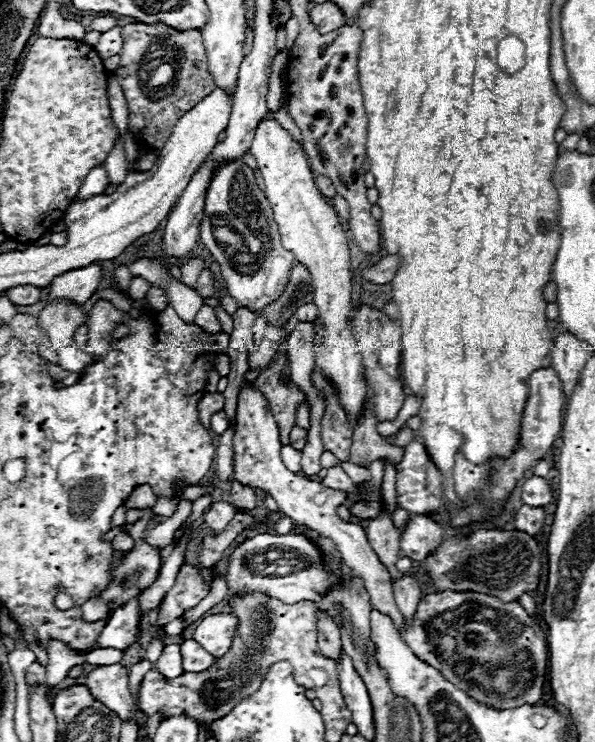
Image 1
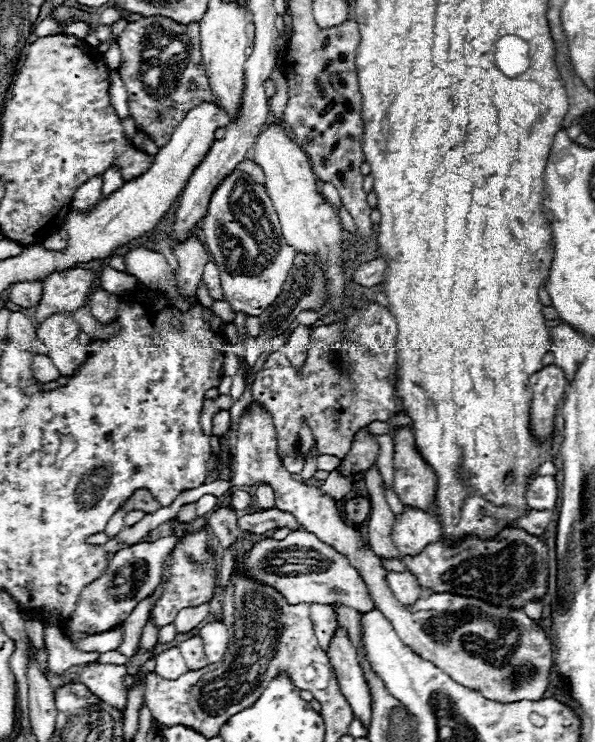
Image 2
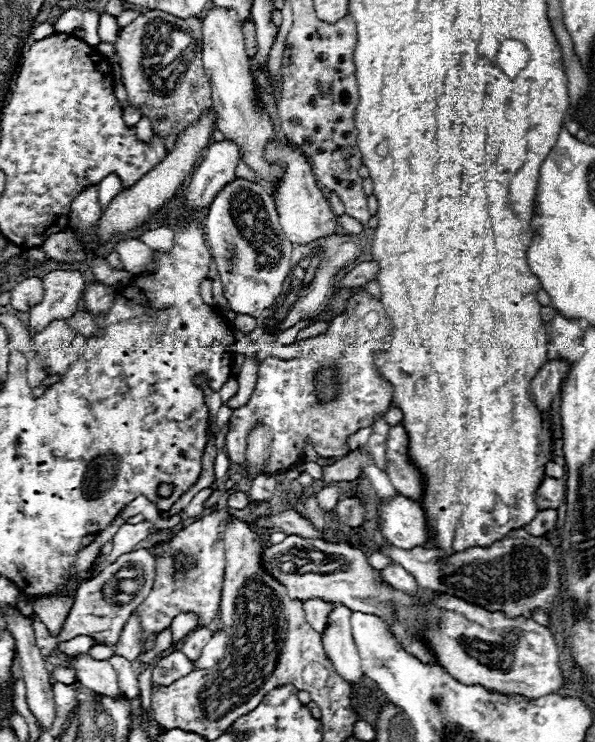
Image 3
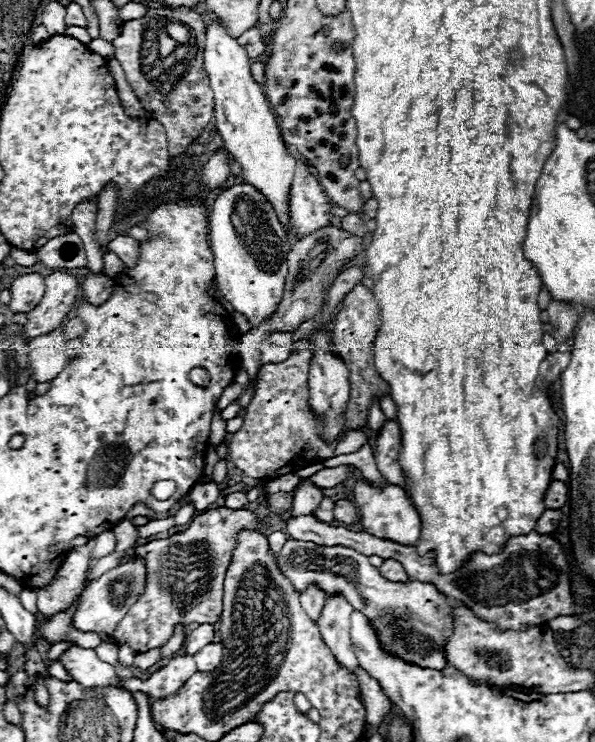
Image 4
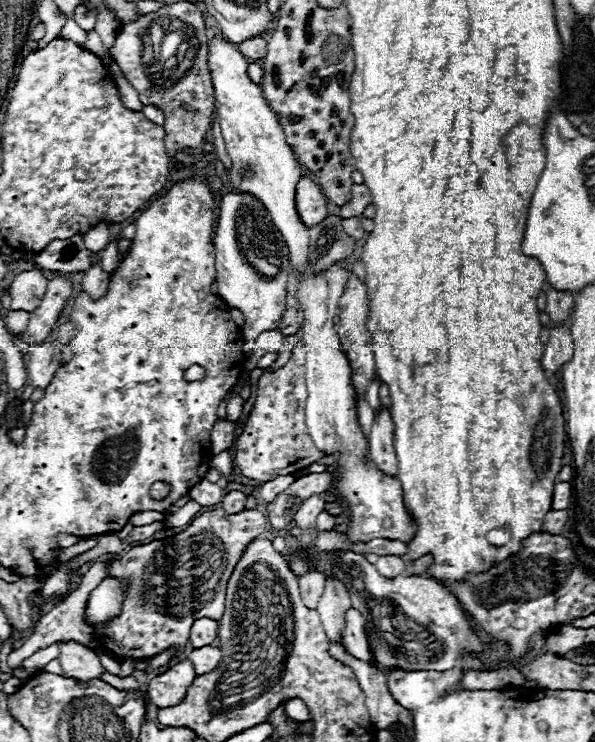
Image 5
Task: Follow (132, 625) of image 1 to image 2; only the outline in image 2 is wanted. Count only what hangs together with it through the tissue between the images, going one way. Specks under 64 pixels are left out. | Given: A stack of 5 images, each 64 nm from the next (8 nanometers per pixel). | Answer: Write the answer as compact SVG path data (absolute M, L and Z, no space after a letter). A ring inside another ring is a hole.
M124 622L118 628L112 628L110 632L94 634L74 646L84 652L108 652L108 650L116 650L122 644L122 638L124 638Z

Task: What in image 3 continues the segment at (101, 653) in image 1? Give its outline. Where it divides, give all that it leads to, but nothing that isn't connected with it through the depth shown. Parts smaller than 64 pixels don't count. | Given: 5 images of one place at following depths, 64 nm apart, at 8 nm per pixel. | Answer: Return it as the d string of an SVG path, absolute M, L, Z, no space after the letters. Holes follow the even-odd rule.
M110 656L108 662L118 670L118 678L120 678L120 688L128 698L134 698L140 694L138 690L138 680L136 680L136 672L132 670L132 662L122 660L122 656Z

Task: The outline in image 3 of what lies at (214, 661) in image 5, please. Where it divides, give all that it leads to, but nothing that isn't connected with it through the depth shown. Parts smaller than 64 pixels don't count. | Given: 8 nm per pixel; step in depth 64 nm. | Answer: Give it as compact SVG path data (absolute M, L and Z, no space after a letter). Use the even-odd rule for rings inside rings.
M220 628L214 630L212 638L208 640L206 648L200 654L200 660L198 660L196 668L212 668L212 666L216 666L220 662L220 658L224 656L224 652L226 652L226 644L228 644L226 632L220 630Z

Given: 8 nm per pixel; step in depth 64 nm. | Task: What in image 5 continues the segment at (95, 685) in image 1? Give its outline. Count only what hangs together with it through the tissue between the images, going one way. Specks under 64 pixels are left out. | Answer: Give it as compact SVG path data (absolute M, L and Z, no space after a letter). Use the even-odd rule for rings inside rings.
M58 642L58 646L60 646L58 662L66 676L88 682L102 678L102 674L106 672L98 654L92 648L86 648L78 642Z

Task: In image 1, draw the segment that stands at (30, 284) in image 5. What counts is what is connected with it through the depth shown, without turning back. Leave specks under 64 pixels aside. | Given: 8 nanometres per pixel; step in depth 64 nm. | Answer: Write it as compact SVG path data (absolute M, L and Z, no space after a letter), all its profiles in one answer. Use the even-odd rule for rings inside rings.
M14 286L6 290L6 296L12 304L26 306L26 304L36 304L40 300L40 288L36 286Z

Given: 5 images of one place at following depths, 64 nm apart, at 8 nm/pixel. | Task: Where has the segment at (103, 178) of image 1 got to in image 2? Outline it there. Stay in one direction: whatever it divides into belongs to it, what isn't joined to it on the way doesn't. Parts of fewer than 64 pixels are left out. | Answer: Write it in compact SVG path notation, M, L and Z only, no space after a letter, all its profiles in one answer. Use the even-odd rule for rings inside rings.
M102 174L92 176L90 180L86 180L86 184L82 184L78 188L78 192L74 194L74 200L72 200L72 208L76 208L76 210L88 210L100 198L102 198Z

